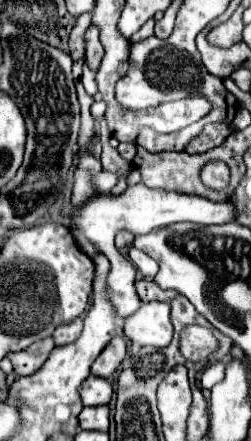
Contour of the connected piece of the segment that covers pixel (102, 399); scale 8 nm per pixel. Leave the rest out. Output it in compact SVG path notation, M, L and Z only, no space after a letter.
M89 376L81 386L81 400L85 406L101 406L109 404L113 394L113 386L109 380L99 376Z

